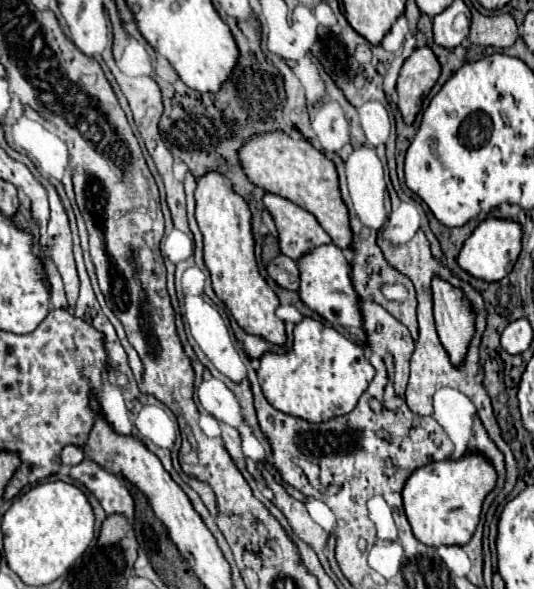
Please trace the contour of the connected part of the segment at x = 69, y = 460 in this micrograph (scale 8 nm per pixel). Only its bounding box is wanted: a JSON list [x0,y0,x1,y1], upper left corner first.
[62,446,84,466]

